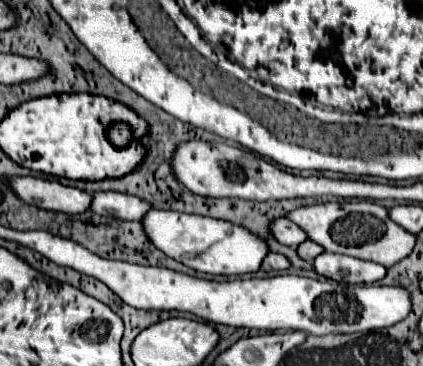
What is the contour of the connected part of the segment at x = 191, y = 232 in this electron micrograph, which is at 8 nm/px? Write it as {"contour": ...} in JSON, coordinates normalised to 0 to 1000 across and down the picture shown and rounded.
{"contour":[[[364,574],[340,590],[336,612],[355,661],[369,667],[369,678],[378,678],[392,699],[487,749],[596,749],[619,727],[619,710],[638,689],[629,656],[619,656],[586,623],[534,601],[402,574]]]}

